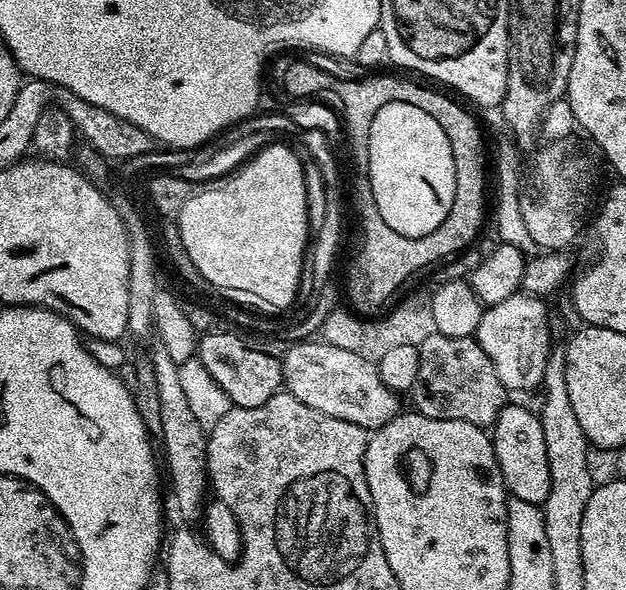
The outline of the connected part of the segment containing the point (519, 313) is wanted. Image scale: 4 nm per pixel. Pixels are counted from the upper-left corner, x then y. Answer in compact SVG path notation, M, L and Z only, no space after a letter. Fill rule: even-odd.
M517 292L507 297L506 300L490 304L480 318L479 329L476 333L476 341L490 357L495 365L499 381L503 382L508 392L529 391L544 382L546 363L549 360L549 353L553 349L551 344L551 329L549 327L549 313L546 303L540 296L529 295L525 292Z

